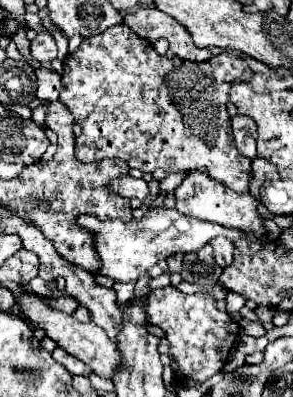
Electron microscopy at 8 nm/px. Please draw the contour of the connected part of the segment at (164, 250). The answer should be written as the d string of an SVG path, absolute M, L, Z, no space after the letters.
M157 205L157 207L149 209L149 213L143 219L133 219L131 223L121 223L117 219L101 221L95 215L79 215L77 223L89 231L95 231L95 235L97 235L95 247L97 247L97 253L101 257L99 273L107 275L119 283L137 281L141 271L151 269L161 259L167 259L175 253L199 251L211 239L215 239L215 235L223 235L229 241L235 241L241 237L245 237L249 241L255 239L255 235L247 235L247 231L235 231L235 229L229 229L223 225L215 225L211 221L191 219L191 217L181 215L177 209L169 209L165 205Z

